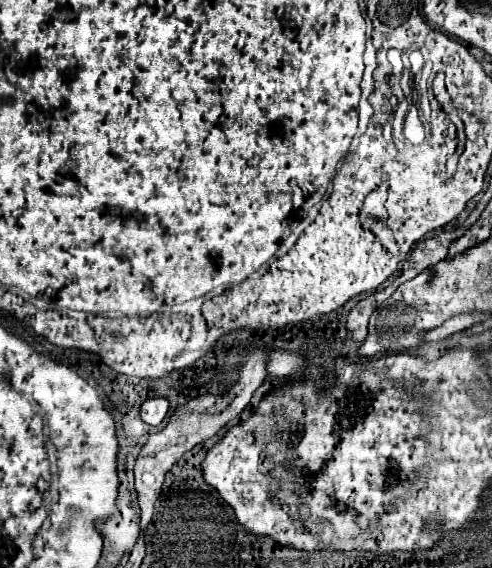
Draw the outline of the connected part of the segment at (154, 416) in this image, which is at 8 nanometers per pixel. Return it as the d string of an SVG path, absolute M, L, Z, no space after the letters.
M150 398L140 406L142 420L150 426L158 426L168 416L168 410L170 410L170 404L166 398Z

